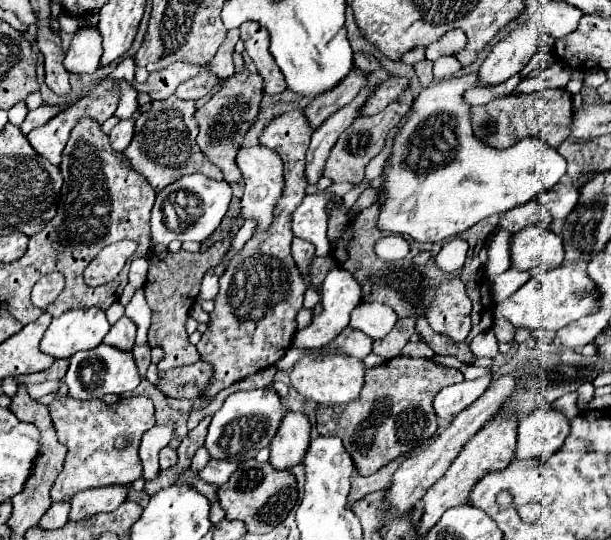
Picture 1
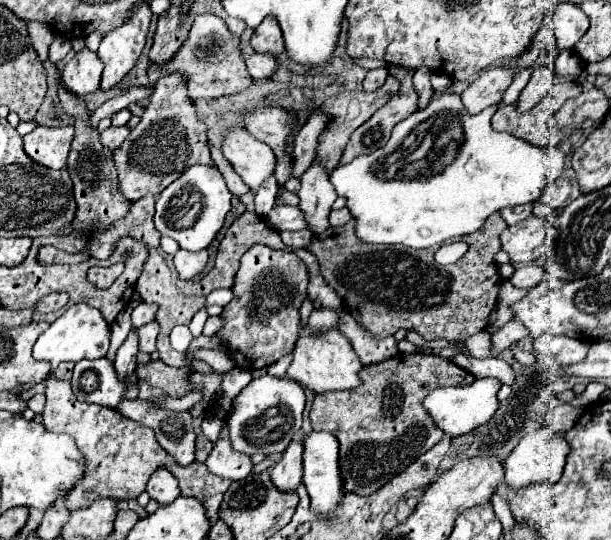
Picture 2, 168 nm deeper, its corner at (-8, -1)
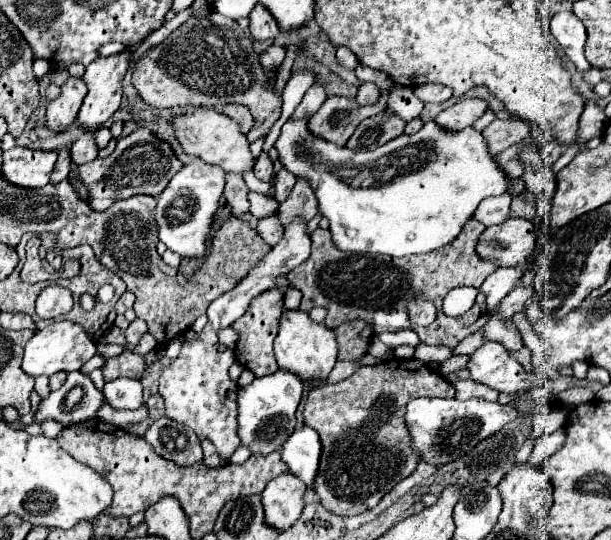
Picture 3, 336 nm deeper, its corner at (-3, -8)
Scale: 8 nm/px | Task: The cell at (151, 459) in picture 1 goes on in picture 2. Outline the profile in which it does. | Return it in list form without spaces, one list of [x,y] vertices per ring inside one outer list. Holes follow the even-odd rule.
[[[160,466],[148,480],[146,492],[150,494],[150,498],[158,500],[160,504],[170,504],[176,496],[180,496],[178,490],[178,480],[168,472],[168,468]]]

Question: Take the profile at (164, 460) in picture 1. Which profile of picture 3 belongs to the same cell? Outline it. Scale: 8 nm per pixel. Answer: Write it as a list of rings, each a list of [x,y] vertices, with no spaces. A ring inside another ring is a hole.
[[[167,417],[157,419],[145,433],[147,443],[163,457],[177,465],[193,465],[203,459],[201,441],[189,427]]]

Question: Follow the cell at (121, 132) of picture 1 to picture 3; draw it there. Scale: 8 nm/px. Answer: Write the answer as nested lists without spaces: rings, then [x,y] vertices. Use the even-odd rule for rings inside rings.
[[[83,133],[73,145],[71,145],[71,163],[73,165],[83,165],[89,163],[97,157],[97,145],[95,137],[91,133]]]

